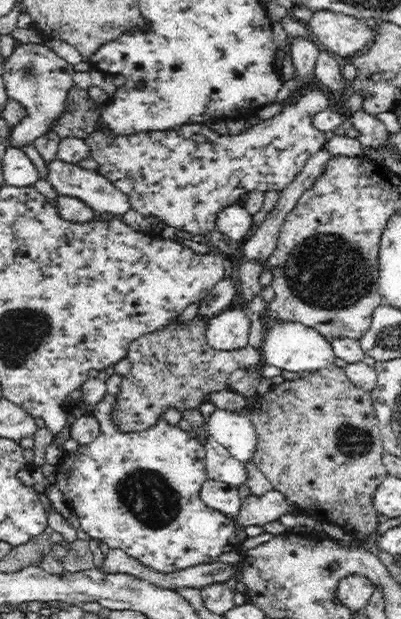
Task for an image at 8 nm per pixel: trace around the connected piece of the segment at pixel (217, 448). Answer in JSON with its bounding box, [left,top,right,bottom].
[202,416,248,485]

